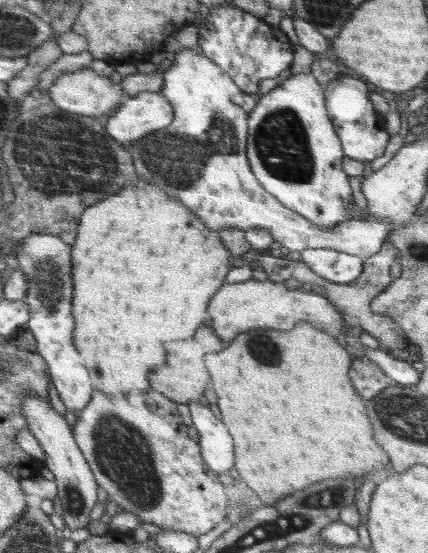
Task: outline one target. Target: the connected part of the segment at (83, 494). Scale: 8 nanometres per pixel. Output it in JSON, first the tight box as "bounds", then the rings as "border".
{"bounds":[25,395,98,530],"border":[[[37,395],[25,397],[25,414],[27,429],[37,439],[45,453],[44,465],[51,470],[58,489],[57,497],[61,499],[63,519],[70,530],[85,529],[89,523],[91,509],[97,503],[98,485],[95,476],[76,445],[74,433],[63,415],[57,413],[49,400],[41,401]]]}

